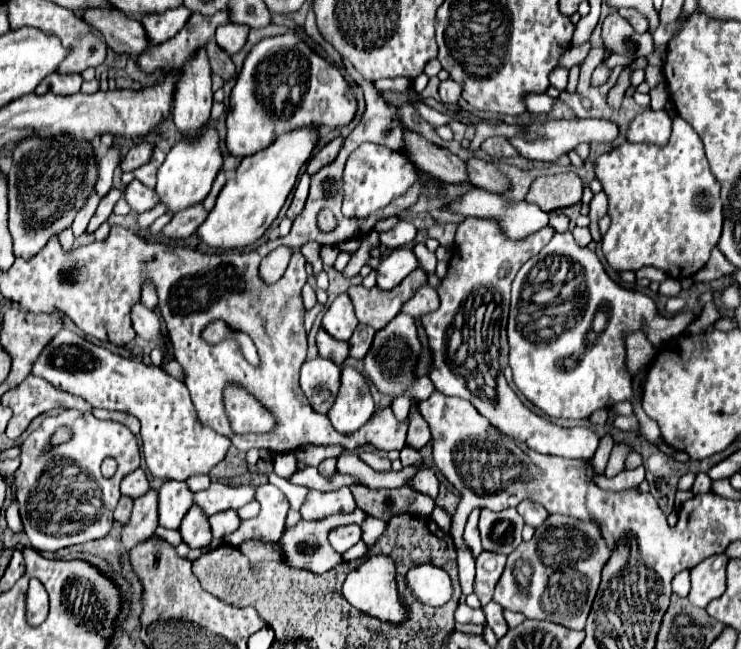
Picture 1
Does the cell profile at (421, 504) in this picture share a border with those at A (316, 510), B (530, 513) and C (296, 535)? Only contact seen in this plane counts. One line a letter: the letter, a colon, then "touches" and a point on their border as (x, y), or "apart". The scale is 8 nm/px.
A: touches (353, 497)
B: apart
C: touches (361, 509)

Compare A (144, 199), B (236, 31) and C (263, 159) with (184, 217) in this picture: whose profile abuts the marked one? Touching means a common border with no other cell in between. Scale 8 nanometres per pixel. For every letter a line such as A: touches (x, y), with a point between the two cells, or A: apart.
A: apart
B: apart
C: touches (202, 223)

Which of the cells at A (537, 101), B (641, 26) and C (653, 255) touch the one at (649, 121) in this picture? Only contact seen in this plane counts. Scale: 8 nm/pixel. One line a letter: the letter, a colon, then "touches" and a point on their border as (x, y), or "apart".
A: apart
B: apart
C: touches (653, 142)

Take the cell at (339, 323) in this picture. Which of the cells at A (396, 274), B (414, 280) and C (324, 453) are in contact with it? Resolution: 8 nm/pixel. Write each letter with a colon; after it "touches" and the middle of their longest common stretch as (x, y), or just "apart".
A: apart
B: touches (353, 307)
C: apart

